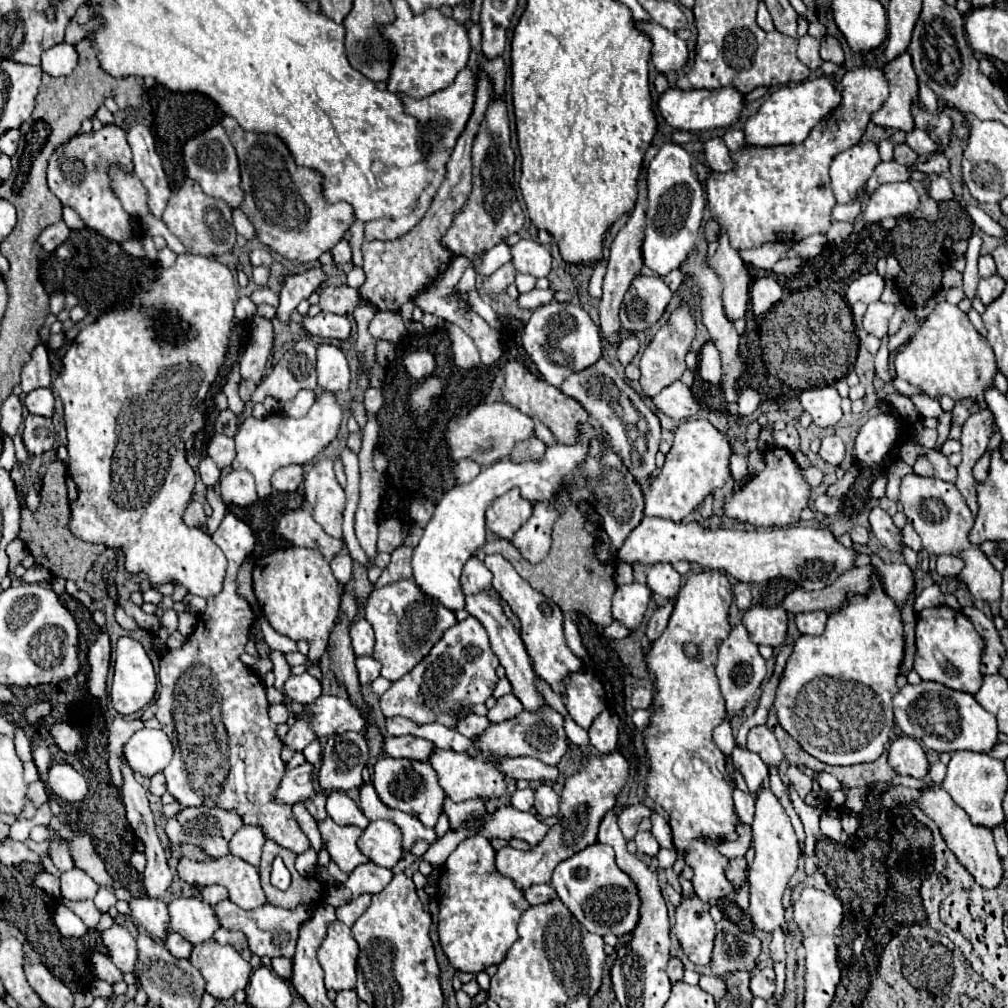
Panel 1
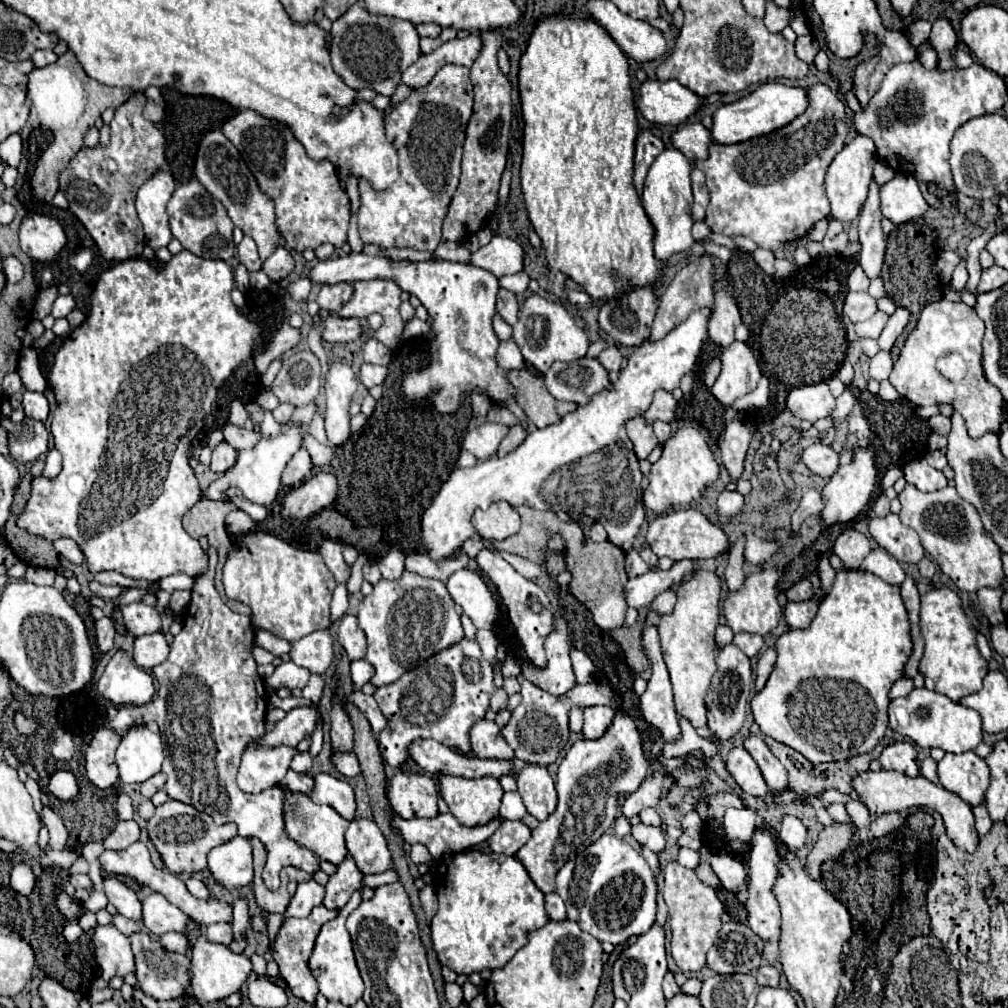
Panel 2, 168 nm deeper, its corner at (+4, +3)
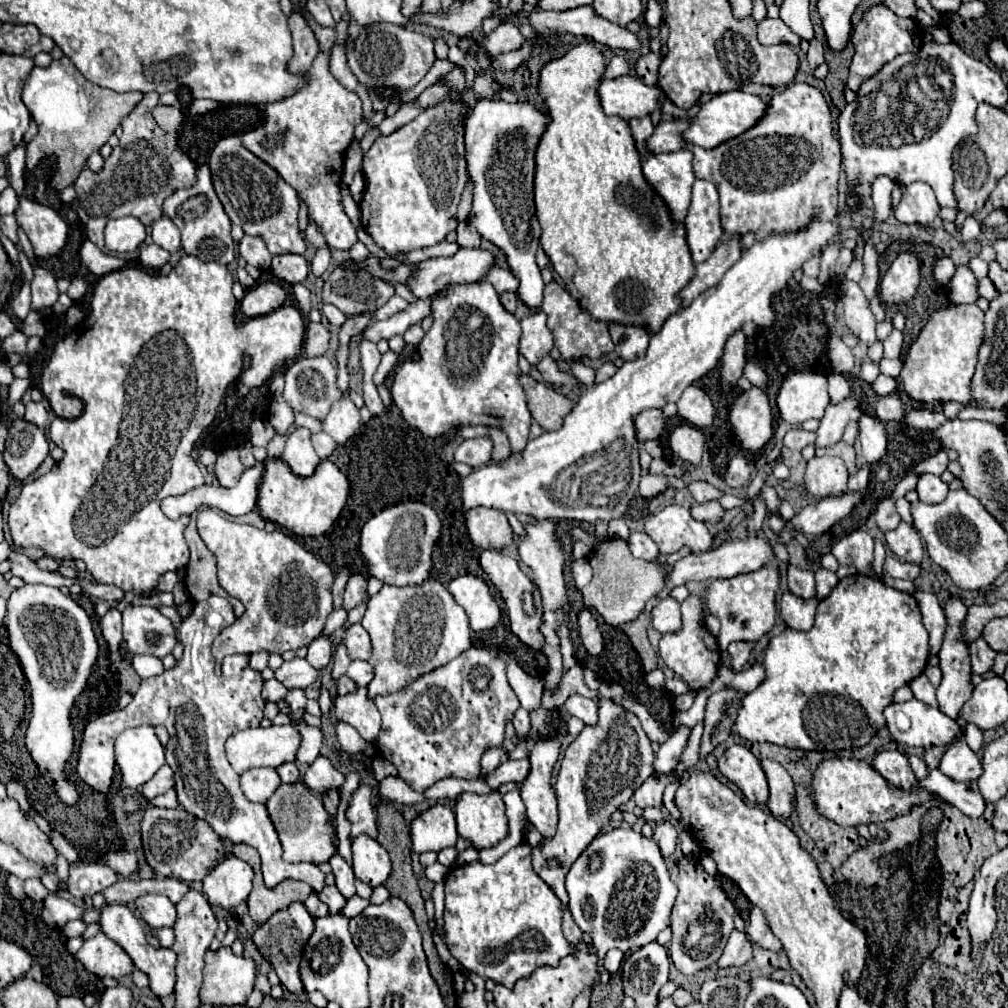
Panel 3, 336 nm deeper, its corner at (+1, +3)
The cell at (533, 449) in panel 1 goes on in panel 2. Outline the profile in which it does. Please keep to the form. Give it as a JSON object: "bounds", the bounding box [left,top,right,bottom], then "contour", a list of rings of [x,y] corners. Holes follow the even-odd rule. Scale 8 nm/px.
{"bounds":[498,424,526,456],"contour":[[[518,424],[510,426],[510,432],[508,432],[506,438],[500,442],[498,456],[504,456],[504,454],[512,452],[514,448],[518,448],[518,444],[522,444],[524,438],[526,438],[526,430],[522,430],[522,426],[518,426]]]}

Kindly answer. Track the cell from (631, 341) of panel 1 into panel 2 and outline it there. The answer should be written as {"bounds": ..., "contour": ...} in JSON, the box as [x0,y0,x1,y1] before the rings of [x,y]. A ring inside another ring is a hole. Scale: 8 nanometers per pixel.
{"bounds":[598,346,622,372],"contour":[[[616,346],[612,348],[606,348],[600,352],[598,356],[598,362],[608,370],[608,372],[618,372],[620,370],[620,364],[622,364],[622,354]]]}

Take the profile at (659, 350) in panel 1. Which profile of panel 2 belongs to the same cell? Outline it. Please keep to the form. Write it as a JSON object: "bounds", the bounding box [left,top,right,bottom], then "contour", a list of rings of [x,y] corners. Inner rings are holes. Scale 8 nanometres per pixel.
{"bounds":[650,256,714,340],"contour":[[[700,256],[698,260],[686,264],[676,276],[674,280],[668,284],[668,288],[664,290],[660,302],[658,302],[658,310],[656,310],[656,318],[652,324],[652,334],[650,340],[658,340],[658,336],[666,336],[666,332],[670,332],[670,328],[676,328],[678,324],[682,324],[682,320],[686,320],[686,316],[692,310],[698,310],[702,306],[710,306],[714,302],[714,266],[710,262],[708,256]]]}

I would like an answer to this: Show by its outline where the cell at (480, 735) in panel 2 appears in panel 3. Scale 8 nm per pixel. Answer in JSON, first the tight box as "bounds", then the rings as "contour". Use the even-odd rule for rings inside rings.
{"bounds":[481,746,509,776],"contour":[[[497,746],[497,748],[487,748],[483,760],[481,760],[481,776],[489,774],[491,770],[495,770],[501,762],[505,762],[509,758],[507,750],[503,746]]]}

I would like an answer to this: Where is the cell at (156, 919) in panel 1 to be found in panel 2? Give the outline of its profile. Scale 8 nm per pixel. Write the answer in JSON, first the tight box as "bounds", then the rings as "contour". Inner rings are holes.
{"bounds":[102,878,142,920],"contour":[[[104,878],[102,884],[104,884],[108,902],[116,906],[118,914],[122,914],[124,918],[130,918],[130,920],[142,920],[142,902],[138,900],[134,890],[130,890],[118,878]]]}

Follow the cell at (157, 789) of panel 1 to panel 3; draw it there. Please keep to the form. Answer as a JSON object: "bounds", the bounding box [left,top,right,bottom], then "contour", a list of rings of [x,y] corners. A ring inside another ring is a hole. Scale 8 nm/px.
{"bounds":[141,764,173,800],"contour":[[[165,764],[163,768],[159,768],[159,772],[141,788],[141,794],[147,798],[147,800],[151,800],[151,798],[155,798],[155,796],[159,796],[159,794],[165,794],[167,790],[171,790],[173,788],[173,772],[171,772],[171,768]]]}

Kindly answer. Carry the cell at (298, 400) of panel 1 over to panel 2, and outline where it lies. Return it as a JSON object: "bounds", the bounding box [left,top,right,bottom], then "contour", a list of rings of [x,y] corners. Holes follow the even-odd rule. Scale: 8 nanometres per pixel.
{"bounds":[272,404,294,424],"contour":[[[280,404],[280,406],[272,412],[272,416],[276,418],[276,422],[284,424],[284,422],[288,422],[288,420],[290,420],[292,412],[294,412],[294,406],[292,406],[292,404]]]}

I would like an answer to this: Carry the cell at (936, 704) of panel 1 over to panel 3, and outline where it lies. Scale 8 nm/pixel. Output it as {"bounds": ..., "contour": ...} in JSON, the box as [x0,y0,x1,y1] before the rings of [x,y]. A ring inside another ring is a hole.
{"bounds":[885,700,963,748],"contour":[[[909,700],[903,704],[895,704],[891,702],[885,708],[885,718],[887,718],[887,728],[891,732],[891,736],[905,746],[921,746],[921,748],[931,748],[931,746],[951,746],[957,740],[963,738],[963,730],[959,726],[957,720],[945,716],[939,708],[927,706],[925,702],[919,700]]]}

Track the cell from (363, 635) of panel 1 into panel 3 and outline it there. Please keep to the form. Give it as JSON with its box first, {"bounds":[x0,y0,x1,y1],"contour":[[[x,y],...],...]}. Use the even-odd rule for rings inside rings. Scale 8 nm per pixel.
{"bounds":[343,624,371,660],"contour":[[[361,624],[345,626],[343,642],[347,646],[347,654],[351,660],[367,660],[371,656],[371,642],[369,634]]]}

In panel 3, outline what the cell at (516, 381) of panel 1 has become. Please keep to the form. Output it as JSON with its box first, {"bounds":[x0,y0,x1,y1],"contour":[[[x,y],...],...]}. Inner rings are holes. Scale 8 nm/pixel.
{"bounds":[519,374,573,430],"contour":[[[527,374],[519,376],[519,384],[523,386],[527,394],[527,406],[533,416],[533,420],[543,428],[543,430],[559,430],[563,424],[563,418],[571,412],[573,400],[563,396],[561,392],[547,388],[545,384],[533,380]]]}

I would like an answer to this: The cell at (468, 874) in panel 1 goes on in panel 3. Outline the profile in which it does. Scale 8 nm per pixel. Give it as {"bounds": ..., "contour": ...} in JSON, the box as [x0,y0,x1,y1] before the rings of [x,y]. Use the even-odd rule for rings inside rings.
{"bounds":[443,842,571,988],"contour":[[[527,842],[511,848],[495,864],[483,864],[479,860],[451,866],[445,878],[445,912],[443,912],[443,942],[449,952],[473,974],[491,978],[507,988],[519,978],[529,976],[537,966],[551,964],[555,966],[559,958],[571,952],[569,942],[561,932],[561,900],[553,890],[533,872],[531,868],[531,846]]]}

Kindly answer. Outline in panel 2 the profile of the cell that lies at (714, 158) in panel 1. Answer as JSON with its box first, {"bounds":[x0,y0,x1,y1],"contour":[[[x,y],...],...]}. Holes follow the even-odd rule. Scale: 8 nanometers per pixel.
{"bounds":[670,122,712,160],"contour":[[[686,122],[670,136],[670,144],[680,150],[688,160],[704,160],[712,144],[710,132],[700,122]]]}

